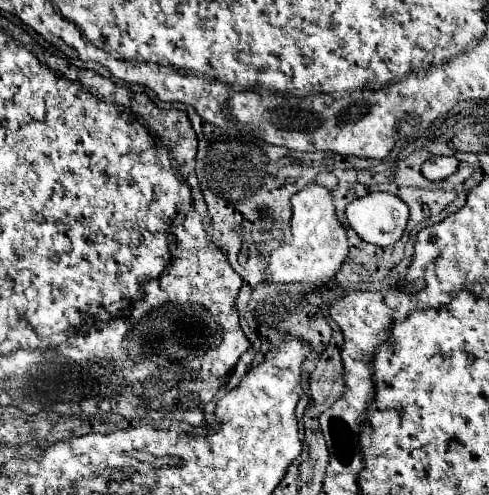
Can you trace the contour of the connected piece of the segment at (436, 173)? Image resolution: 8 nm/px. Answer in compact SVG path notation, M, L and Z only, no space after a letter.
M431 156L423 164L421 172L427 180L439 182L439 180L445 180L447 176L451 176L457 170L457 166L459 166L459 160L455 156Z

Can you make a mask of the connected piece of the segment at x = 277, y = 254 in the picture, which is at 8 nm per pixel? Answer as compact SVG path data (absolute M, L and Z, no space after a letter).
M309 184L295 196L291 196L293 206L293 220L291 220L291 240L271 252L269 260L269 274L273 284L289 284L301 282L309 290L323 286L329 282L337 270L341 268L343 260L347 258L349 246L345 228L335 218L333 198L327 188Z

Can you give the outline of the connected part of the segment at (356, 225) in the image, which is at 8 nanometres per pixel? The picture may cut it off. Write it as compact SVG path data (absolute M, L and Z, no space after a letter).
M369 192L353 200L345 216L361 240L375 246L391 246L401 238L407 226L409 208L395 194Z

